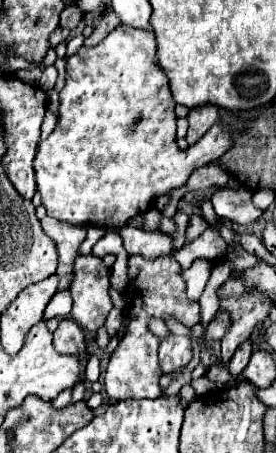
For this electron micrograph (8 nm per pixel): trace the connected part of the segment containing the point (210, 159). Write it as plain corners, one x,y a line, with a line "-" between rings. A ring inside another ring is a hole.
117,25
99,45
95,47
79,47
77,53
73,57
67,59
67,71
65,71
65,87
59,93
61,95
61,109
59,109
59,119
57,119
57,127
55,131
39,145
37,157
35,157
35,179
37,179
37,189
41,193
43,205
47,209
49,217
55,217
59,221
67,221
73,225
83,225
83,227
101,227
101,229
121,229
127,225
129,219
133,219
139,213
145,213
151,203
155,201
155,197
169,193
171,189
177,189
181,185
185,185
187,177
201,165
207,163
215,163
219,155
223,155
231,145
233,145
233,129
223,123
221,119
205,133
205,137
199,139
199,143
195,143
193,147
189,147
187,151
181,151
175,143
175,101
171,97
171,89
169,89
169,79
165,77
165,71
161,71
161,67
155,63
155,33
153,31
145,31
145,29
135,29
135,27
127,27
127,25

